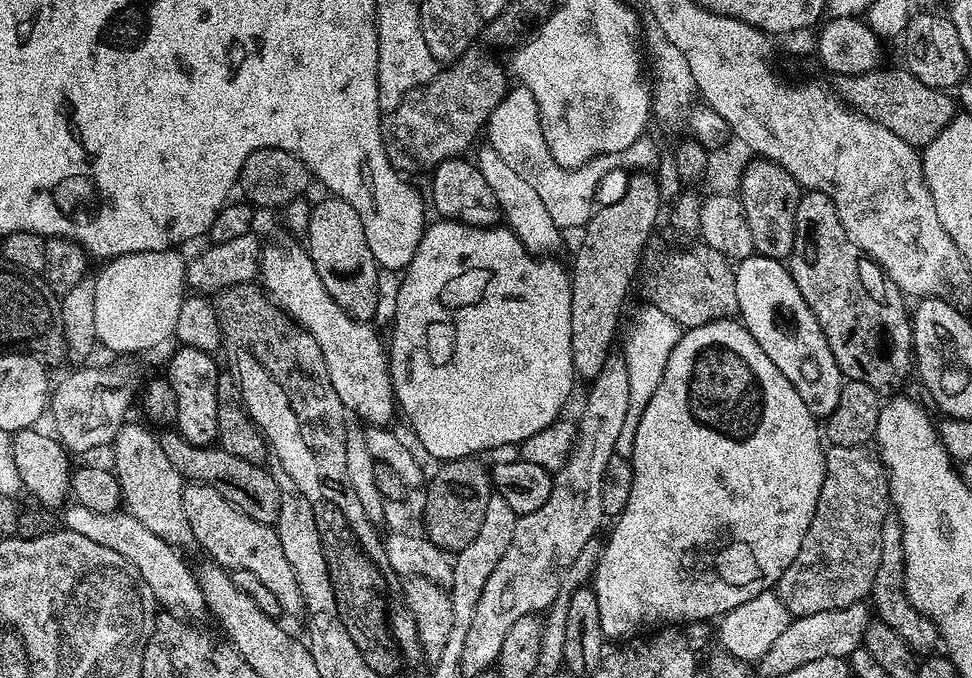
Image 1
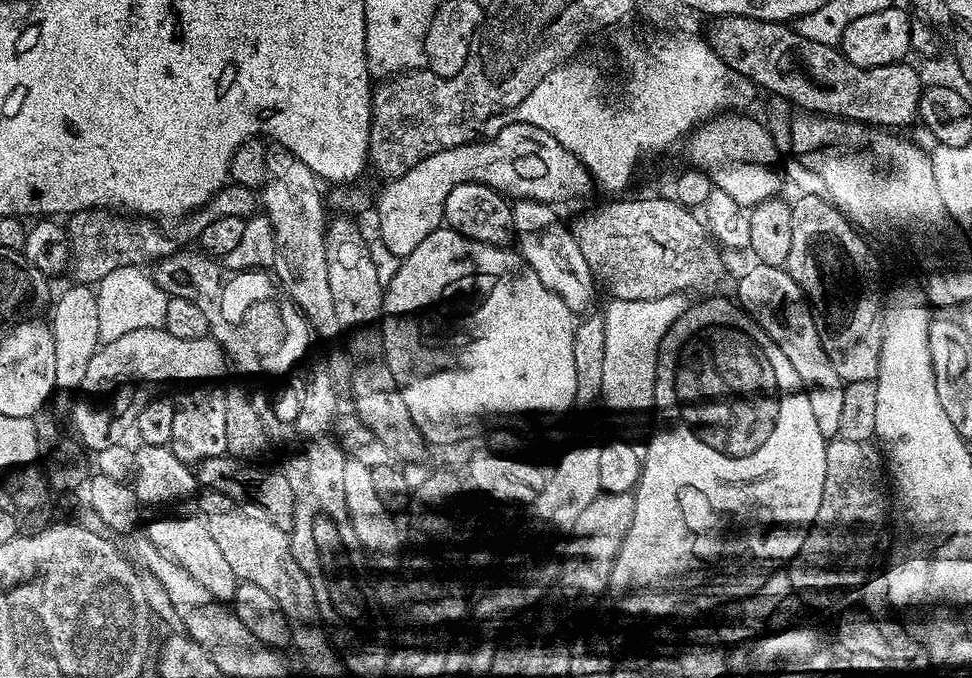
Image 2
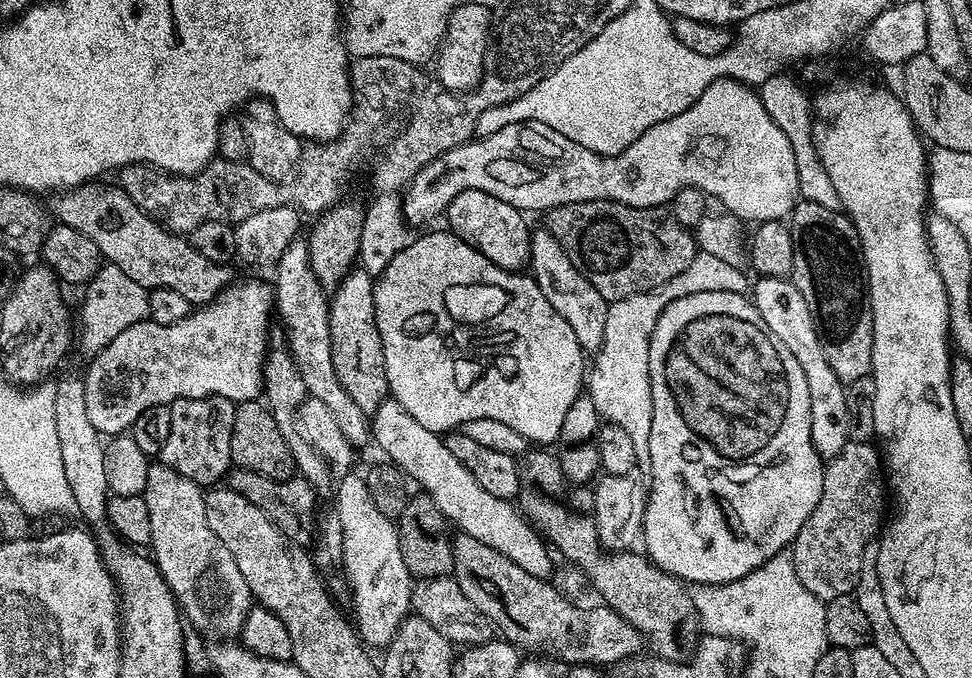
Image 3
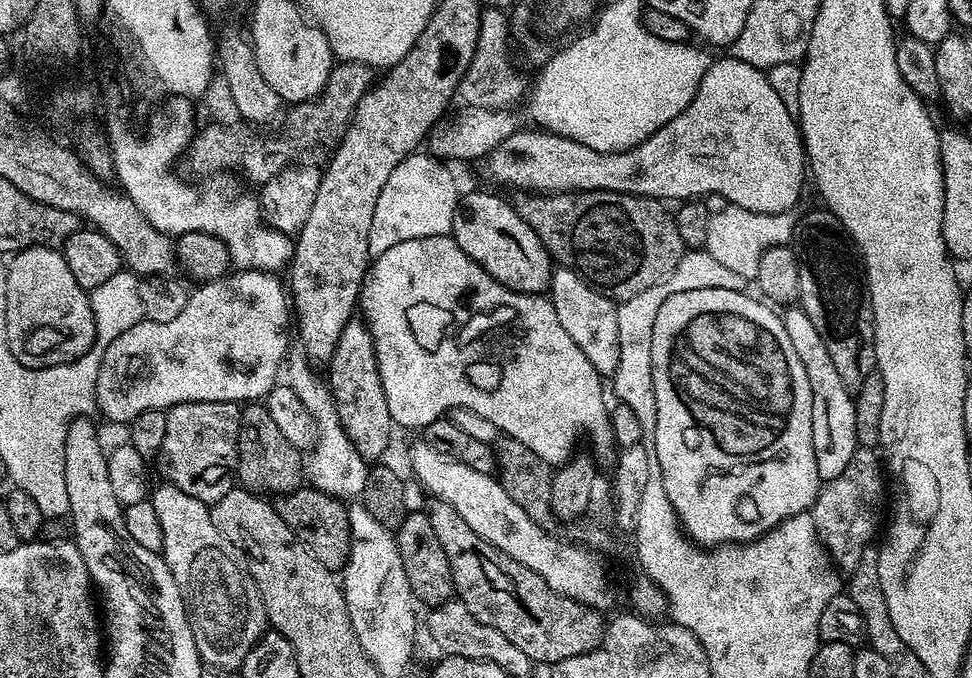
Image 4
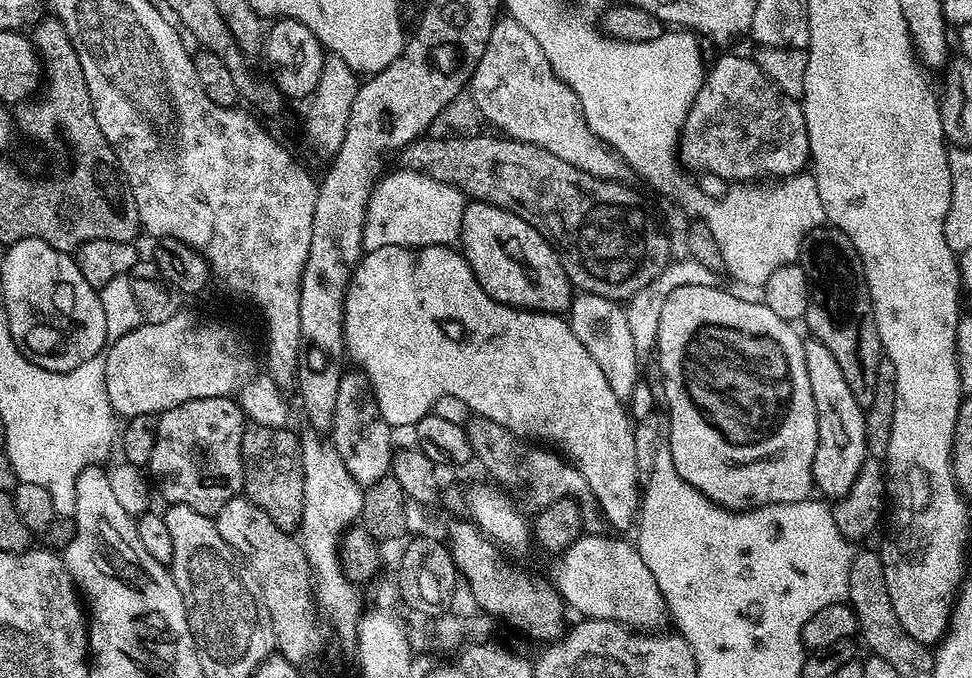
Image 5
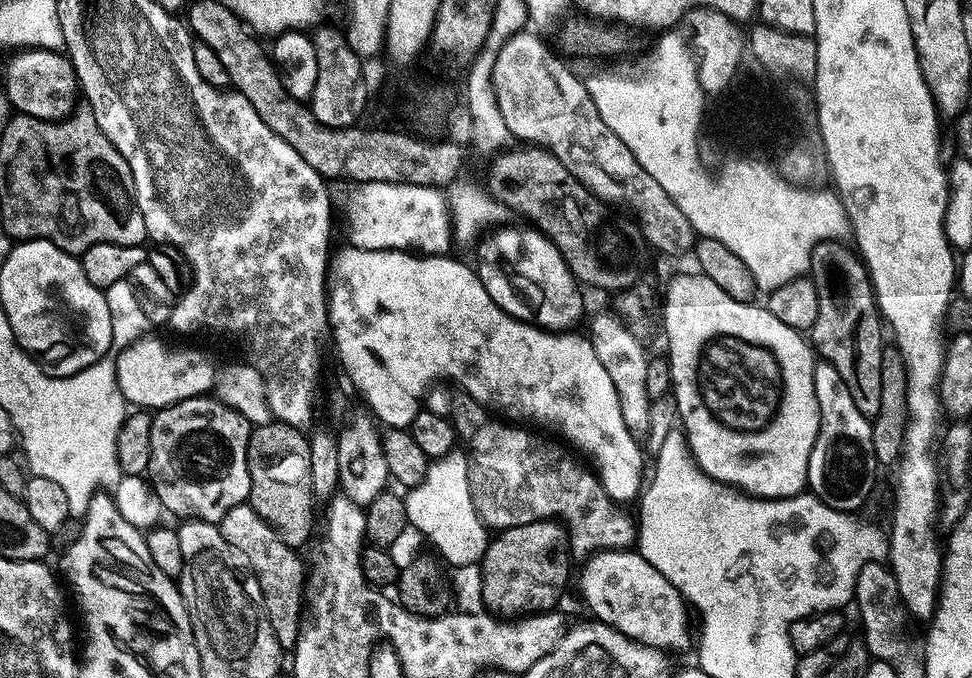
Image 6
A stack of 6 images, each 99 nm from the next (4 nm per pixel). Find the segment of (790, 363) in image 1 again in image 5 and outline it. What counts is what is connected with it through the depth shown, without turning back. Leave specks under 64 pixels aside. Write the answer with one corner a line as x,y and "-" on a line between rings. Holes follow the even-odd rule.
814,338
805,339
804,357
806,374
810,377
810,394
814,394
818,418
818,446
814,450
812,482
821,497
835,502
850,494
865,460
869,459
864,425
865,409
854,402
854,394
846,383
834,354
830,354
822,342

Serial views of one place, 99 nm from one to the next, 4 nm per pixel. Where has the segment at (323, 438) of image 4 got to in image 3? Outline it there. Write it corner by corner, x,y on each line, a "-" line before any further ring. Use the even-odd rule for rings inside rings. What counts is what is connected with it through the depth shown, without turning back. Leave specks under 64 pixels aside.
297,238
286,246
282,258
274,266
276,272
276,282
274,281
275,291
275,311
280,311
280,320
284,323
284,328
288,331
288,352
292,355
292,360
296,363
295,371
300,377
300,381
306,386
308,396
318,398
330,410
334,422
338,422
342,434
346,434
348,441
354,446
369,443
370,440
370,420
362,410
358,410
358,404
351,400
350,394
338,382
338,374
334,374
334,358
332,357
332,339
330,338
330,314
328,306
330,303
329,293
318,282
314,270
308,261
308,241
304,238

